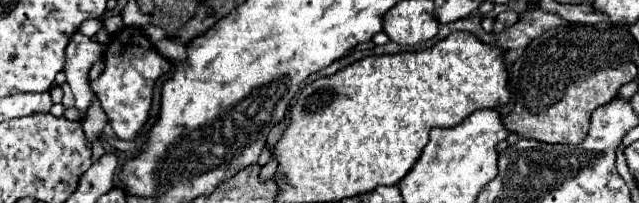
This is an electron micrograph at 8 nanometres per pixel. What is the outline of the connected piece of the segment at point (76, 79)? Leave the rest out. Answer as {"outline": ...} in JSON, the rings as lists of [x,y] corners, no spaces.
{"outline":[[[75,32],[65,48],[65,76],[67,84],[73,90],[75,96],[75,108],[81,114],[81,120],[87,116],[87,110],[93,100],[93,92],[89,88],[89,70],[91,66],[101,58],[101,44],[93,42],[91,38],[83,36],[81,32]]]}

